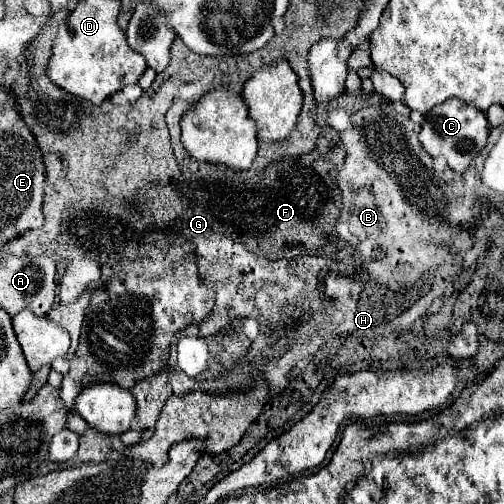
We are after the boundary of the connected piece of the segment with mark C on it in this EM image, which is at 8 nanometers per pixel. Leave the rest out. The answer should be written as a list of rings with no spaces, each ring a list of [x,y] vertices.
[[[452,97],[452,99],[444,101],[442,105],[438,105],[436,109],[432,109],[432,113],[428,113],[424,117],[418,139],[420,139],[422,149],[426,149],[426,153],[430,153],[430,157],[434,157],[434,159],[442,157],[446,161],[446,165],[450,165],[450,169],[454,169],[456,173],[464,173],[468,169],[470,161],[486,145],[488,133],[490,133],[490,127],[488,127],[486,115],[482,111],[478,111],[476,107],[464,105],[462,101]]]

